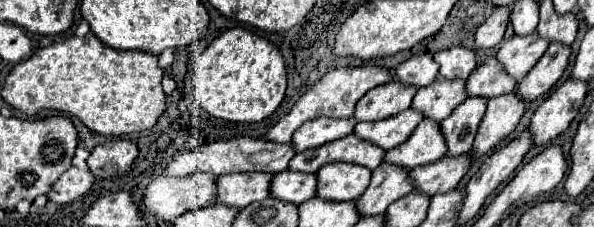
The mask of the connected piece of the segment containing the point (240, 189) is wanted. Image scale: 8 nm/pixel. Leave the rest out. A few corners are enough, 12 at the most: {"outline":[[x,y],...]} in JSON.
{"outline":[[266,173],[216,177],[216,203],[242,209],[268,197]]}

